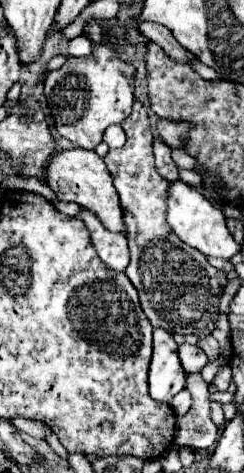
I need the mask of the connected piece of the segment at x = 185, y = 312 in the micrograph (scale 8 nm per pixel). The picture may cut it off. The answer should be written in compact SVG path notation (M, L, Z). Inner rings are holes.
M141 101L133 103L133 113L121 123L127 141L121 149L111 149L105 155L107 169L113 175L115 189L121 199L123 207L123 217L125 217L125 229L127 229L127 241L129 241L129 251L131 251L131 263L125 269L127 277L135 285L139 293L141 307L151 321L153 327L163 327L169 333L179 333L179 335L189 335L195 333L199 337L207 337L215 329L215 321L219 317L219 297L227 285L227 275L223 271L217 271L215 267L209 265L207 257L199 253L197 249L191 249L187 243L179 241L175 233L171 233L171 227L165 221L165 199L167 199L167 187L169 181L165 181L157 171L153 163L153 153L151 153L151 143L153 143L153 133L149 125L149 115L143 107Z

